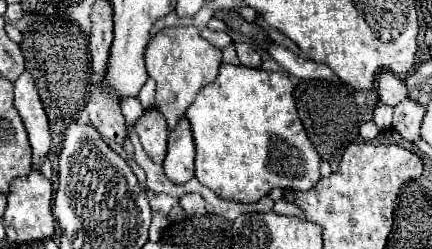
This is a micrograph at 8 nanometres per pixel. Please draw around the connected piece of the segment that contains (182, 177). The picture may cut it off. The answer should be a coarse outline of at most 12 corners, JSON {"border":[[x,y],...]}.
{"border":[[186,119],[168,135],[164,173],[176,185],[194,177]]}

